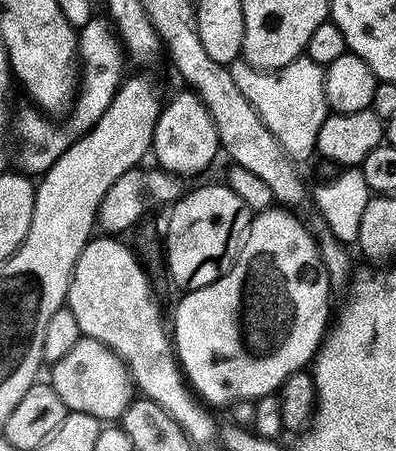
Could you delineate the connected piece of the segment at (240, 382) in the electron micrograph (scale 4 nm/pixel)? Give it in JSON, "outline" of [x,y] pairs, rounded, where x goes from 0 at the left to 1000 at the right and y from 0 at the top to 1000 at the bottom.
{"outline":[[[684,461],[649,472],[634,497],[626,499],[626,517],[614,545],[606,550],[606,565],[596,570],[596,583],[561,614],[540,621],[540,630],[520,630],[520,639],[472,645],[462,654],[465,663],[444,678],[444,698],[429,705],[429,741],[439,752],[439,774],[455,816],[465,823],[477,858],[528,902],[568,900],[568,905],[576,905],[588,896],[634,894],[639,887],[674,874],[697,874],[732,831],[765,823],[795,796],[798,780],[808,774],[808,761],[818,756],[818,743],[833,723],[828,685],[838,678],[843,627],[828,614],[828,596],[808,565],[808,539],[801,521],[795,517],[788,521],[778,512],[775,497],[747,475],[755,472],[727,461]]]}

